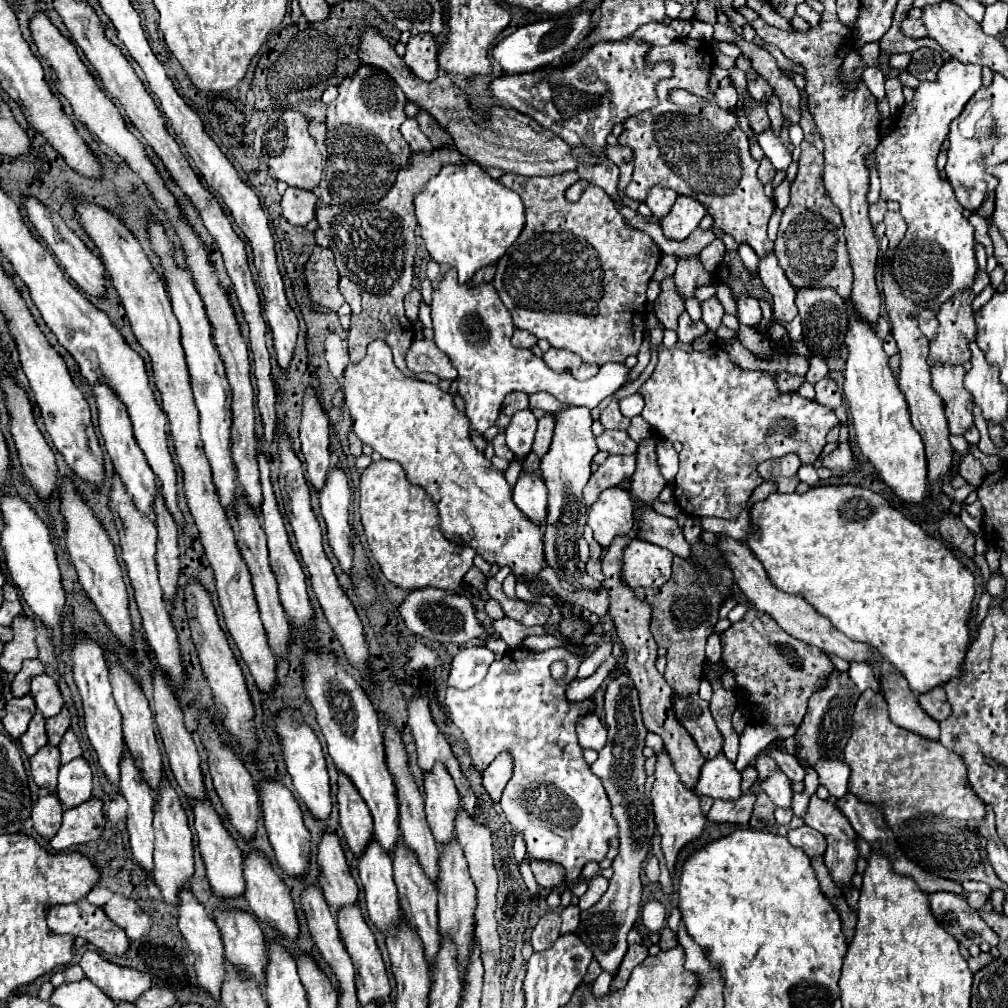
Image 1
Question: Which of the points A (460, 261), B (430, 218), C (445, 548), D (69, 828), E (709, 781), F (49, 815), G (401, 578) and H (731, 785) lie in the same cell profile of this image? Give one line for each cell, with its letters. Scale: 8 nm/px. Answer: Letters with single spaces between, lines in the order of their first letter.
A B
C G
D
E H
F

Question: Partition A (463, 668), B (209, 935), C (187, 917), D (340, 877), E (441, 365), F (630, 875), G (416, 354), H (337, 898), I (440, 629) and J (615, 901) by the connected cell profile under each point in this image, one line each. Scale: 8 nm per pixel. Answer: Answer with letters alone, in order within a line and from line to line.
A
B C
D H
E G
F J
I

